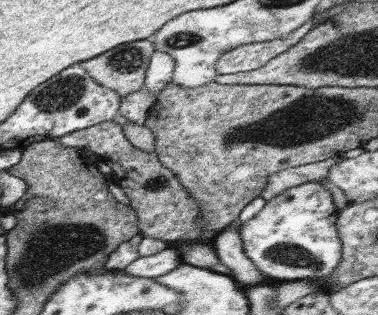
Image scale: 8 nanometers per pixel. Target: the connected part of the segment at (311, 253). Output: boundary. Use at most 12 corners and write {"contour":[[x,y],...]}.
{"contour":[[324,184],[268,201],[238,226],[270,280],[330,277],[343,243]]}

